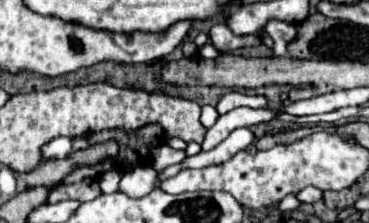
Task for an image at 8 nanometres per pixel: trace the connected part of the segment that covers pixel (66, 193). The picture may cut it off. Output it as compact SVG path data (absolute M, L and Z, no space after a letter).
M82 179L80 183L72 183L72 185L56 185L50 191L48 203L58 203L64 199L78 199L78 201L92 201L98 195L102 195L98 179Z

